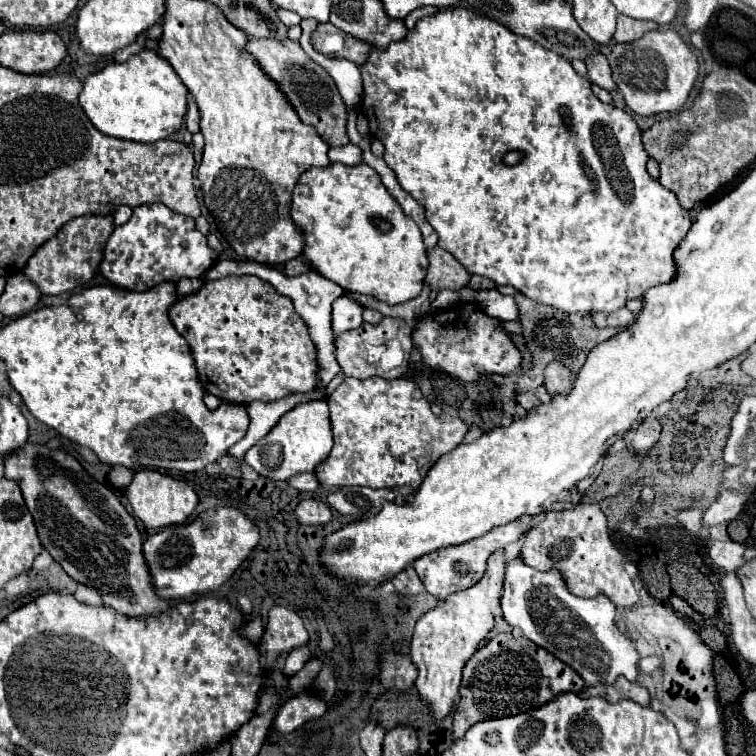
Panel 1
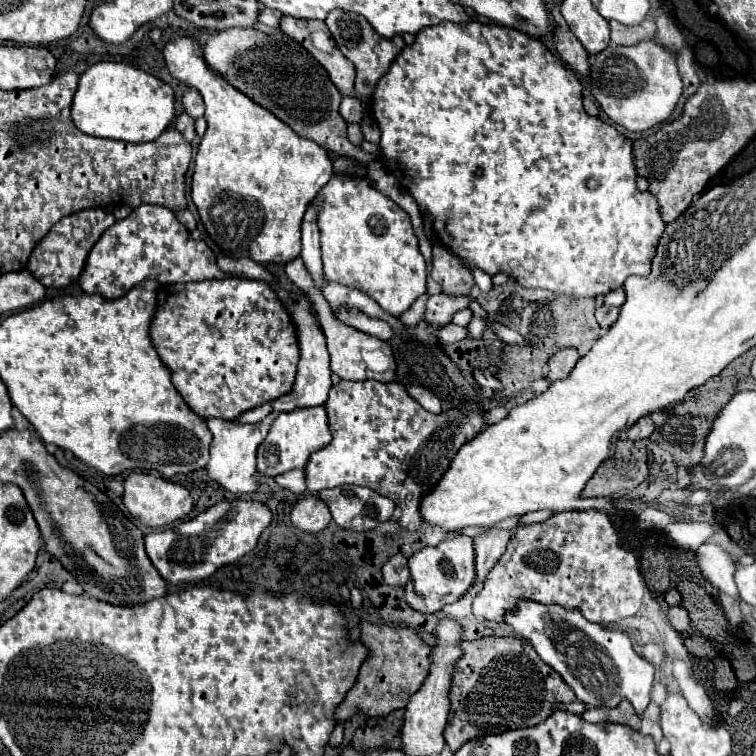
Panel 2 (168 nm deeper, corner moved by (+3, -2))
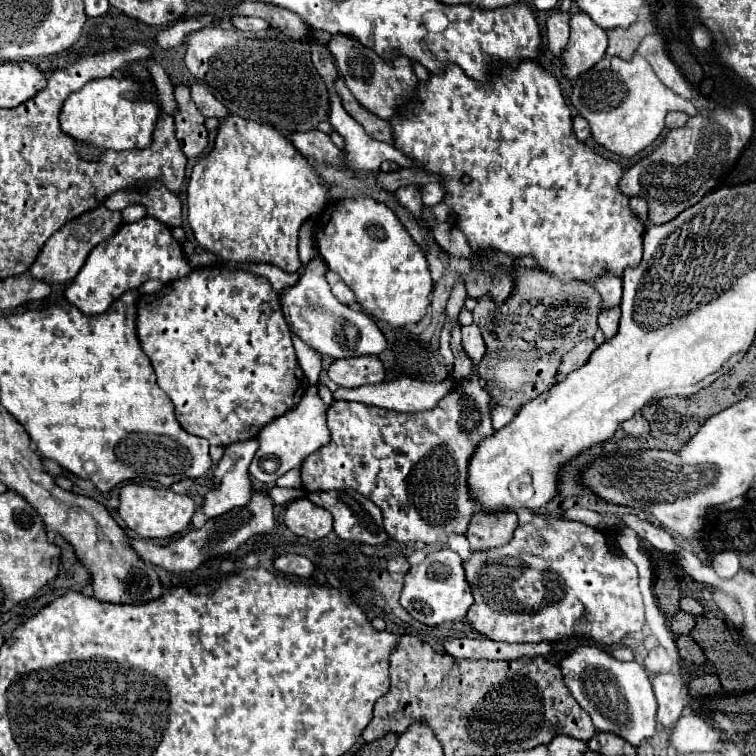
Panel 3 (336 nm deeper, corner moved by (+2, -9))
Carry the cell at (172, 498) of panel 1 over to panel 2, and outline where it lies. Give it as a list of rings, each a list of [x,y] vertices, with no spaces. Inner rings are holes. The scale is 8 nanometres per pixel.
[[[132,472],[124,480],[122,502],[136,520],[140,520],[142,524],[146,524],[146,526],[150,526],[154,530],[160,528],[160,526],[168,526],[168,524],[172,524],[176,520],[186,518],[190,514],[190,510],[192,510],[192,496],[184,486],[174,484],[170,480],[164,480],[160,476],[138,474],[138,472]]]

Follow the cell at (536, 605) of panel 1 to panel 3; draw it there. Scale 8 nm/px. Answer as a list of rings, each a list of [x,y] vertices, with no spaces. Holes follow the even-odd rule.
[[[581,645],[569,651],[559,661],[559,669],[569,693],[591,715],[595,729],[619,733],[635,747],[643,739],[655,735],[657,701],[651,687],[651,679],[643,665],[639,665],[637,661],[619,661],[601,647]]]

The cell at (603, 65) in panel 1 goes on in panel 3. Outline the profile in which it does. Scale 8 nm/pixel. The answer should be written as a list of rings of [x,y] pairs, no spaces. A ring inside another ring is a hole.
[[[553,11],[547,19],[547,47],[561,59],[565,45],[569,43],[569,13]]]

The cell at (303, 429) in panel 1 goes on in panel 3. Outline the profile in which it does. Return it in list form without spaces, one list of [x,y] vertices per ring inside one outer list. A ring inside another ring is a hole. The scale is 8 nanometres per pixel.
[[[311,387],[295,409],[291,409],[289,413],[283,413],[281,417],[267,423],[259,431],[259,435],[257,435],[259,449],[249,467],[251,477],[255,477],[261,483],[275,483],[287,471],[291,471],[295,467],[299,469],[311,453],[325,447],[329,441],[329,429],[325,423],[325,415],[327,415],[327,407],[319,401],[315,387]]]

